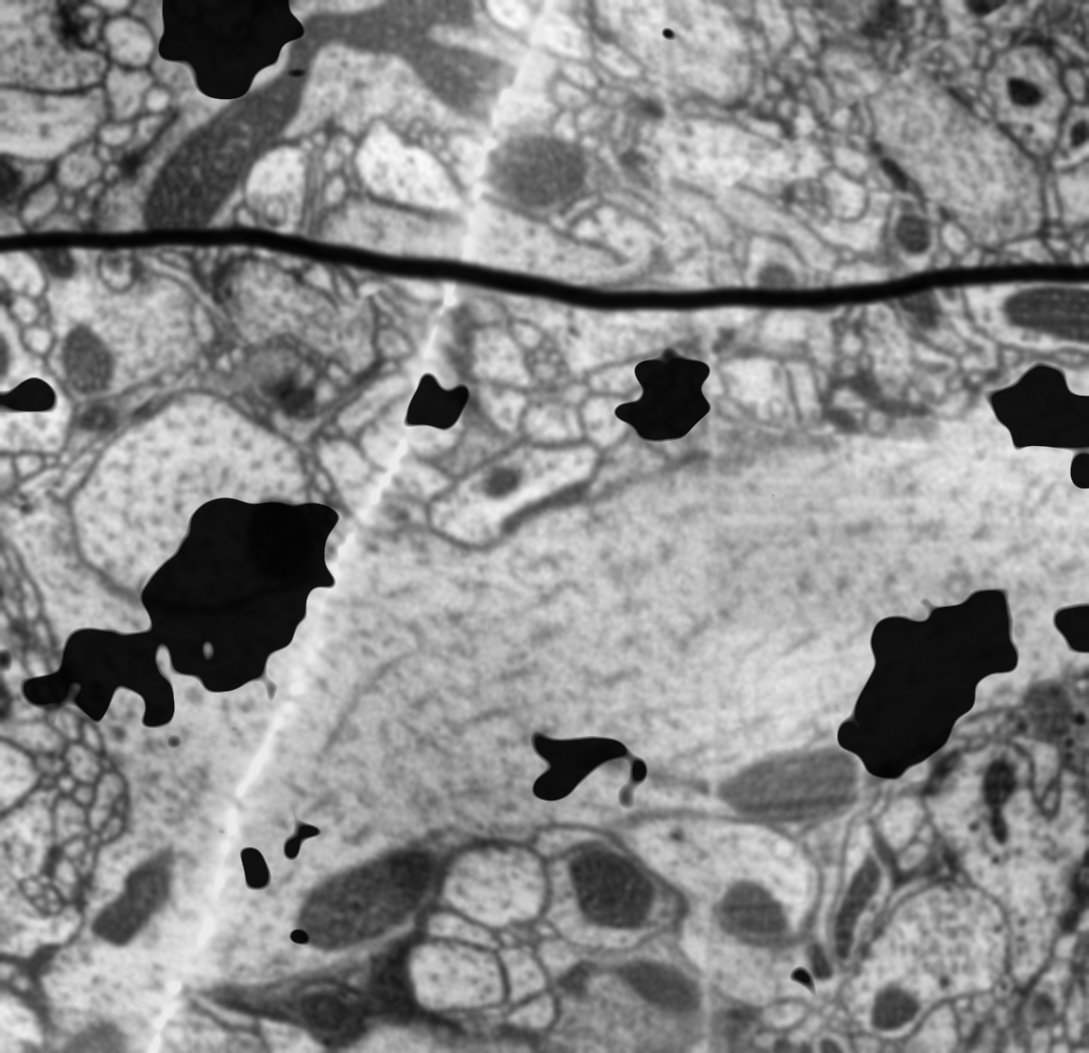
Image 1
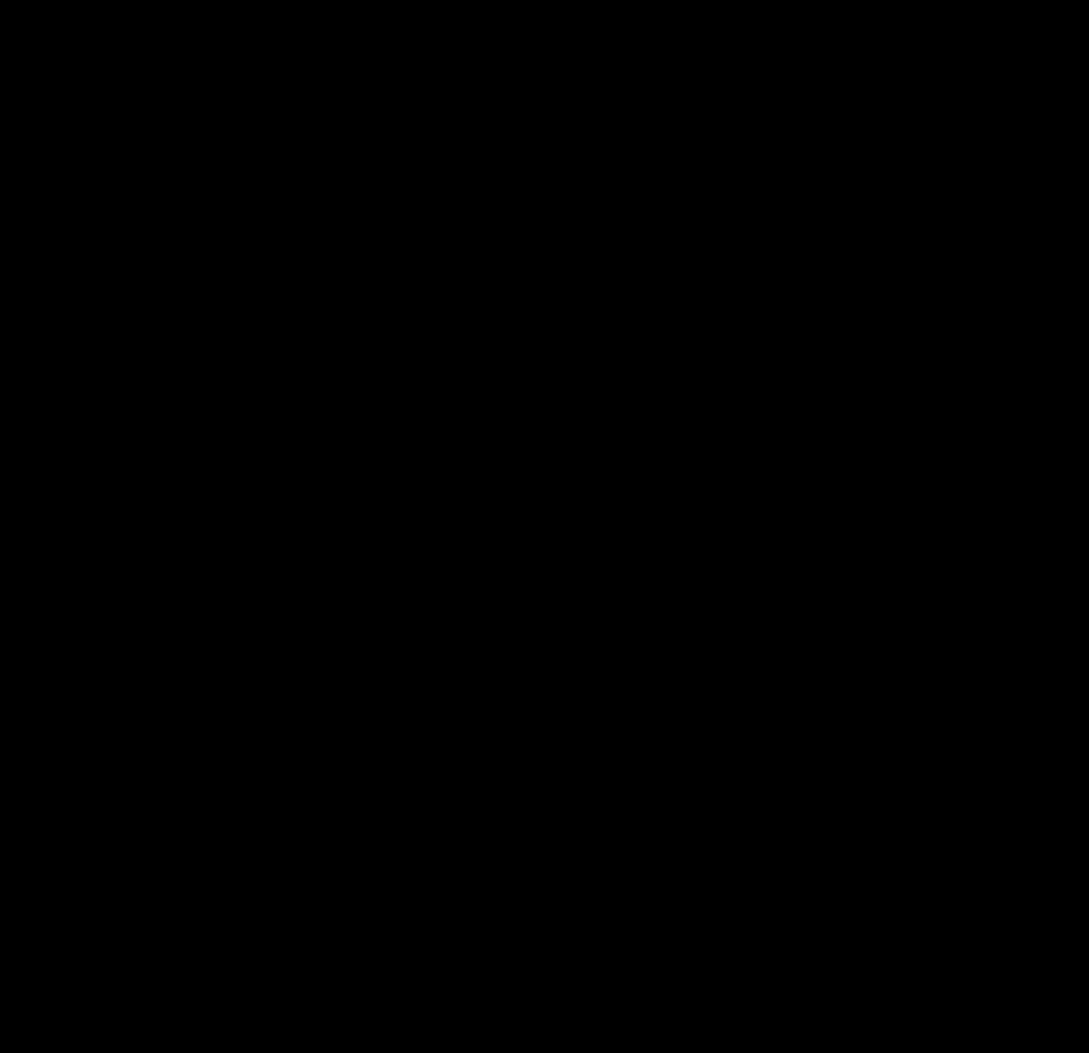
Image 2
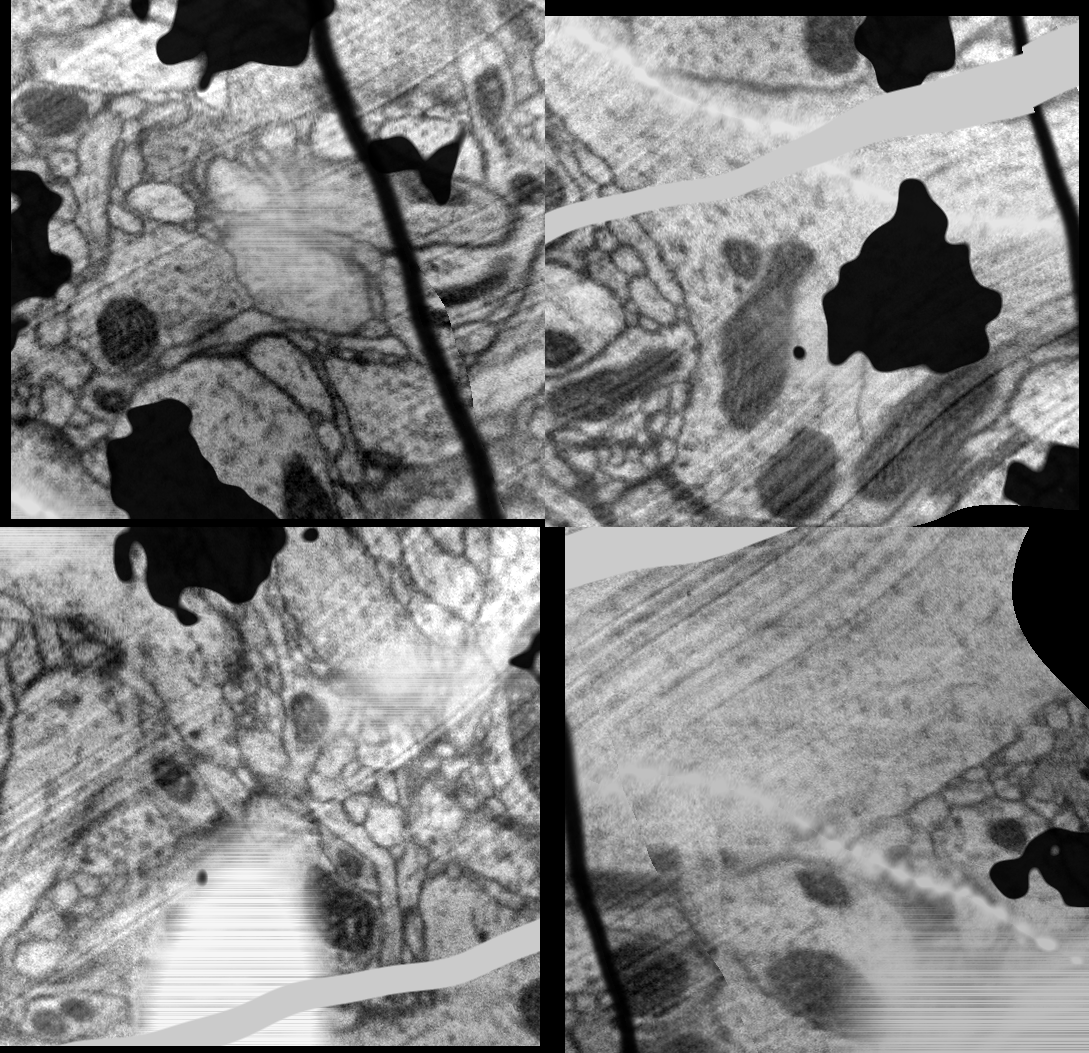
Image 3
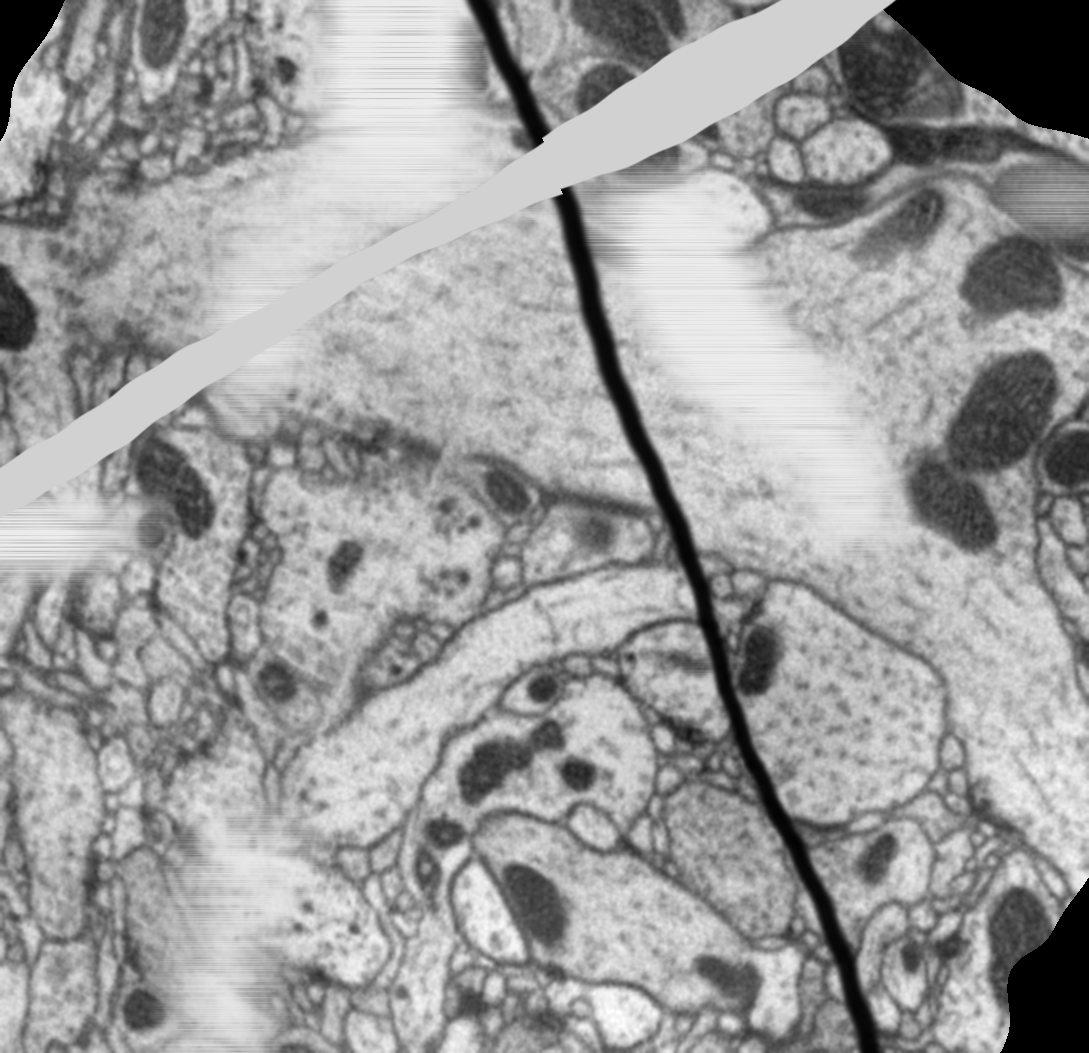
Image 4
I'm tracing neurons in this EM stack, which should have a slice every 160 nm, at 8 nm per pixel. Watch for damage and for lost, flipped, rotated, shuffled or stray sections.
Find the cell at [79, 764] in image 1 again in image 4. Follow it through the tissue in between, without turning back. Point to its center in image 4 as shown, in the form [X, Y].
[1067, 515]

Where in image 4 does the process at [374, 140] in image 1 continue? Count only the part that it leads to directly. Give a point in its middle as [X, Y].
[489, 925]

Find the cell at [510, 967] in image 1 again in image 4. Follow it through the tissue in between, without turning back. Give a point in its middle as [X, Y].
[799, 115]

